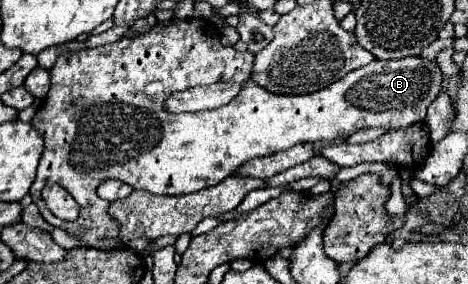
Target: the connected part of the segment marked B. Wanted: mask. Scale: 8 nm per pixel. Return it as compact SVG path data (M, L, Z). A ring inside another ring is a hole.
M169 19L169 21L163 21L163 23L157 23L151 31L143 33L143 35L135 35L135 37L125 37L125 39L119 39L111 45L105 45L105 47L95 47L95 49L81 49L81 51L63 51L53 69L49 71L51 73L51 91L45 99L45 103L41 105L41 109L35 113L33 117L33 127L39 129L39 133L43 135L45 139L45 151L41 155L41 165L37 169L37 179L33 181L31 185L31 197L33 197L33 203L39 207L39 213L43 215L43 219L49 223L49 225L55 225L64 229L81 239L81 241L87 241L91 247L97 247L97 249L119 249L123 243L117 241L117 235L119 233L119 224L109 214L109 202L104 199L100 199L97 195L97 187L101 185L101 181L107 181L107 179L119 179L127 185L131 185L133 189L145 189L153 195L185 195L185 193L195 193L195 191L201 191L201 189L207 189L207 187L213 187L217 183L221 183L225 177L233 175L243 163L247 163L249 159L253 157L265 157L265 155L273 155L281 149L289 149L297 143L317 143L317 141L335 141L335 139L347 139L349 135L353 135L355 131L359 129L365 129L365 127L389 127L389 129L403 129L407 125L413 125L413 123L421 123L425 119L425 111L427 107L433 103L433 99L443 91L441 89L441 81L443 81L443 73L441 69L437 67L435 61L425 61L421 57L403 57L403 59L395 59L395 61L379 61L379 59L373 59L369 65L361 67L361 69L355 69L351 71L349 75L345 75L343 79L339 79L337 83L317 91L317 93L309 93L309 95L273 95L269 91L265 91L263 87L257 87L257 83L249 83L249 75L251 75L251 67L253 67L253 53L245 51L237 51L233 47L225 47L219 43L219 29L207 21L207 19ZM217 81L235 81L235 83L245 83L243 89L239 91L239 95L219 107L219 109L213 109L213 111L197 111L197 113L181 113L181 115L175 115L175 113L167 113L163 111L163 103L165 99L175 93L175 91L181 91L181 89L191 89L191 87L197 87L197 85L211 85L211 83L217 83ZM51 183L57 183L61 187L65 187L69 191L69 195L77 201L79 205L79 217L77 221L67 223L57 217L55 217L41 198L41 189L45 185L51 185Z

